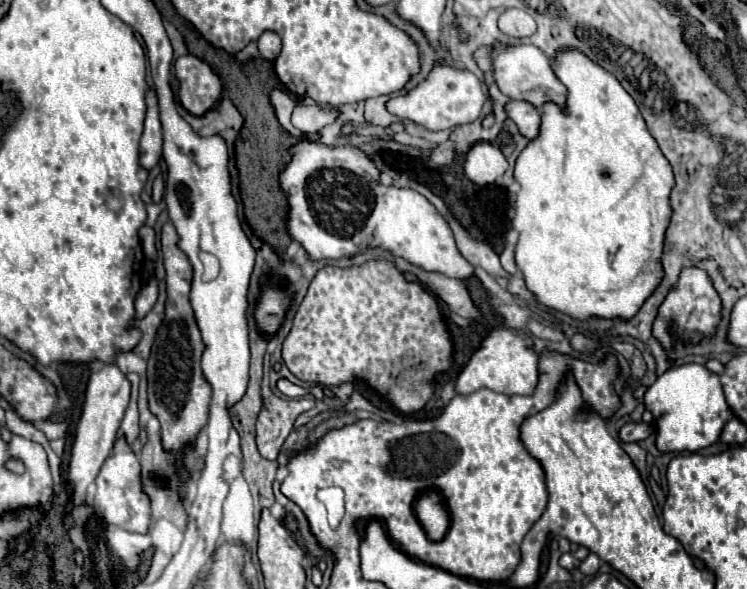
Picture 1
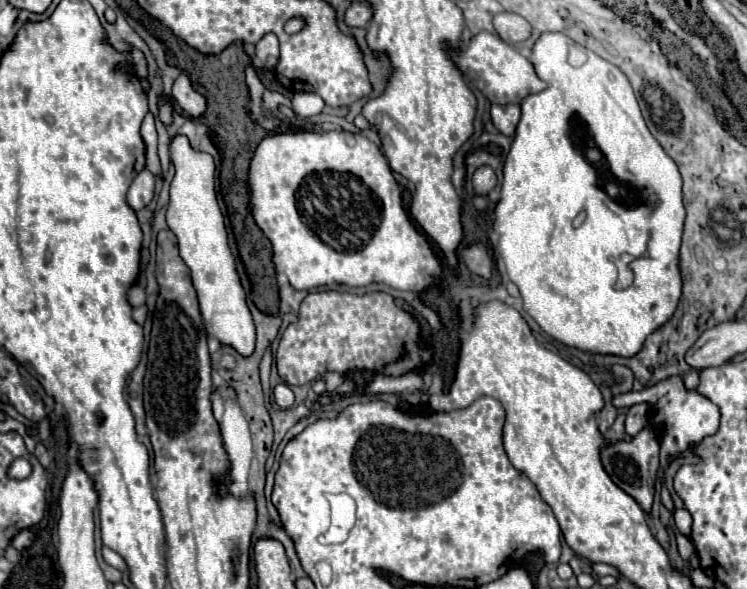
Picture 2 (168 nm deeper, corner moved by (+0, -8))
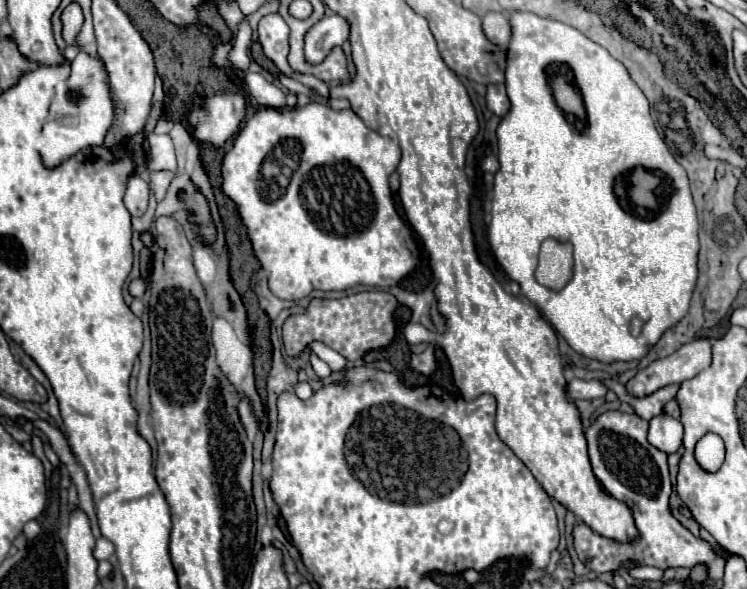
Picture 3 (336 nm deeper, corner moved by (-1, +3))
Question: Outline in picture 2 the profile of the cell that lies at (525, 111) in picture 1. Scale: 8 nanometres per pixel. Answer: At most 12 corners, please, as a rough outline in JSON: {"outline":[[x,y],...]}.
{"outline":[[519,104],[493,106],[491,118],[499,132],[513,138]]}

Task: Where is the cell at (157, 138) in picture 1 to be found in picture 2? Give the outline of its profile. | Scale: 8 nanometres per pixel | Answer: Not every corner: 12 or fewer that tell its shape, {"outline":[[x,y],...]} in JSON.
{"outline":[[143,168],[133,180],[129,206],[145,208],[153,198],[155,176]]}

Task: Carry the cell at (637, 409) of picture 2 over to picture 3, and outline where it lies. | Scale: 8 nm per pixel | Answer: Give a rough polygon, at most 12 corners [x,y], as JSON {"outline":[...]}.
{"outline":[[694,339],[652,361],[628,383],[646,397],[682,383],[712,361],[710,341]]}

